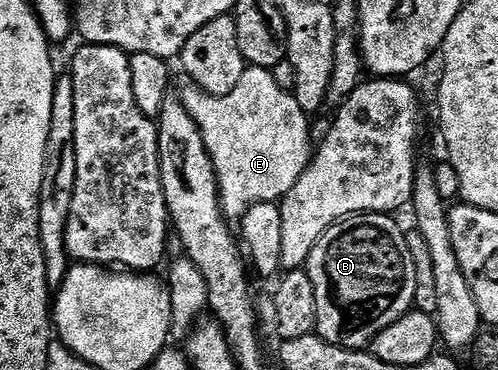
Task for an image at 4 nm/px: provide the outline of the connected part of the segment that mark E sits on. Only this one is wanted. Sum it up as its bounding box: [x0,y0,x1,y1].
[182,66,314,220]

